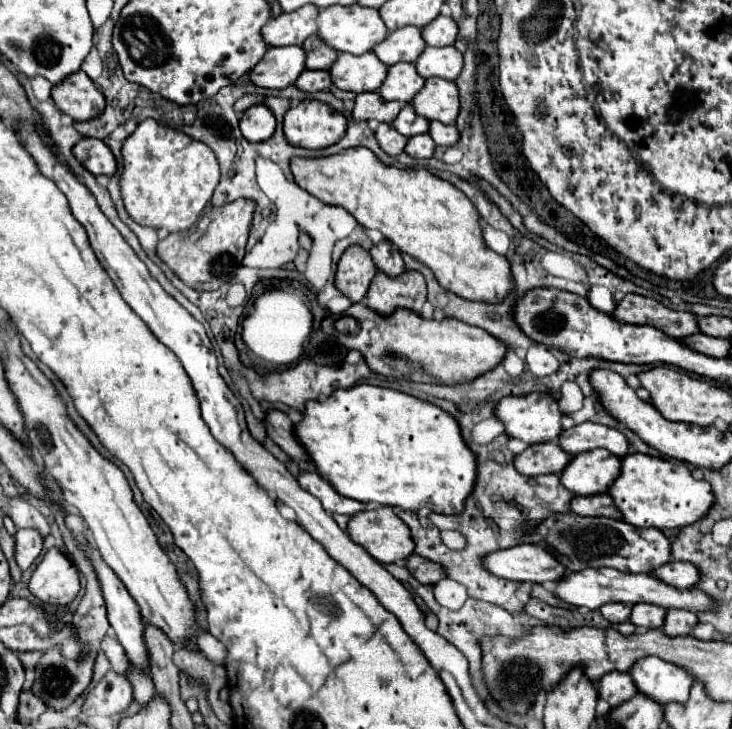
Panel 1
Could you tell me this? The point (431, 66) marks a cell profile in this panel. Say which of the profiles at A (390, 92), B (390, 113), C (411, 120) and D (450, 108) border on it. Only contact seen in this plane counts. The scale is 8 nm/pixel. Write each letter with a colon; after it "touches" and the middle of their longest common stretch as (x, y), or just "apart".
A: touches (417, 71)
B: apart
C: apart
D: touches (440, 77)

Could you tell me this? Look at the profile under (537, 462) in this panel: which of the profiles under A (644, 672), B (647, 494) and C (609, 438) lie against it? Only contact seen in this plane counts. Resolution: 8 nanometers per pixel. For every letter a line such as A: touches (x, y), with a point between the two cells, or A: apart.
A: apart
B: apart
C: touches (564, 448)

